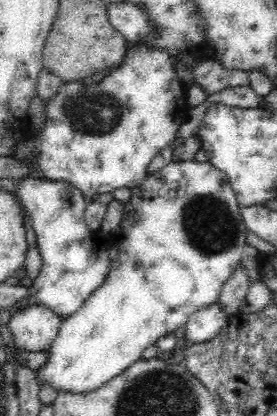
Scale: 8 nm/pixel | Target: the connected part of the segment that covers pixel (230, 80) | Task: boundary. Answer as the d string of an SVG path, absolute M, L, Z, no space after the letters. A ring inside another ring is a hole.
M207 57L203 62L197 60L195 64L194 77L196 83L202 86L202 89L208 94L215 94L224 88L233 88L236 86L247 86L250 84L250 78L245 70L229 69L219 66L215 58Z

